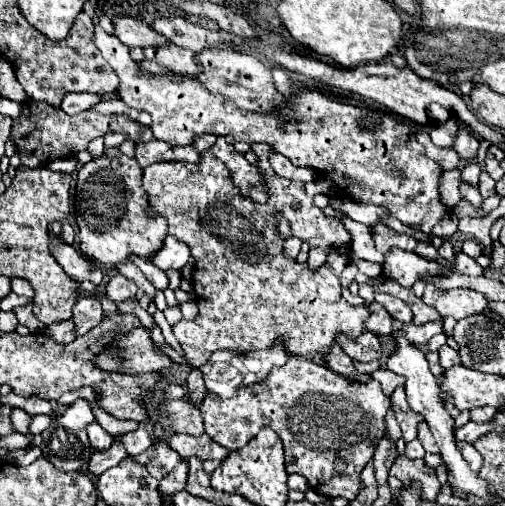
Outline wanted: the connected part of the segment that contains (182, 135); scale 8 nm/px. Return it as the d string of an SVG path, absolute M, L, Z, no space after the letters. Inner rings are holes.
M97 23L93 41L119 77L119 99L123 99L129 107L151 115L151 131L155 139L171 145L189 145L193 143L193 135L213 133L233 135L235 141L245 143L269 143L293 165L317 169L333 179L341 191L359 197L363 203L387 207L401 223L419 227L427 235L447 215L447 207L439 195L439 165L425 157L425 149L417 143L415 133L387 113L353 107L337 99L329 99L315 89L297 85L289 103L297 109L297 113L301 113L301 121L293 123L293 113L289 113L289 117L261 117L259 113L235 107L225 97L211 95L207 87L195 79L161 77L141 71L131 59L129 47L115 35L105 33ZM349 185L359 189L343 189Z

